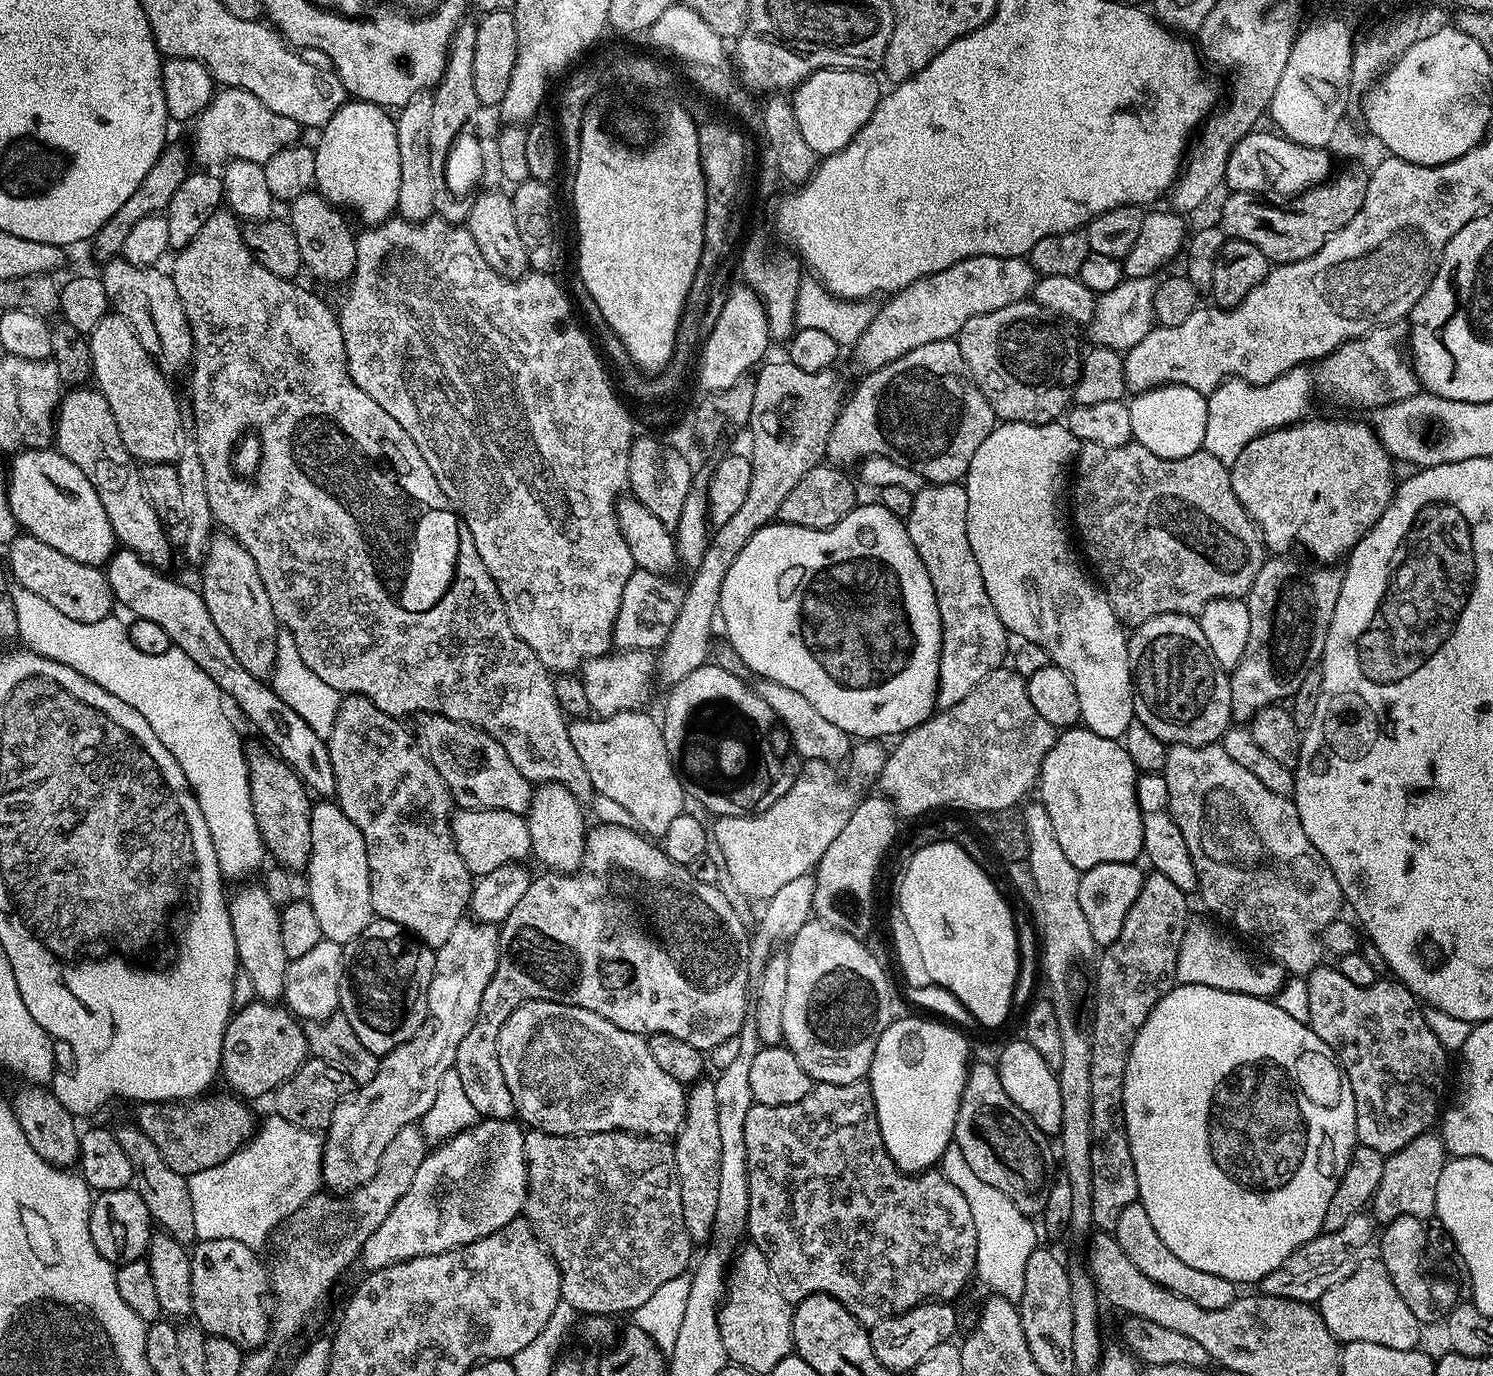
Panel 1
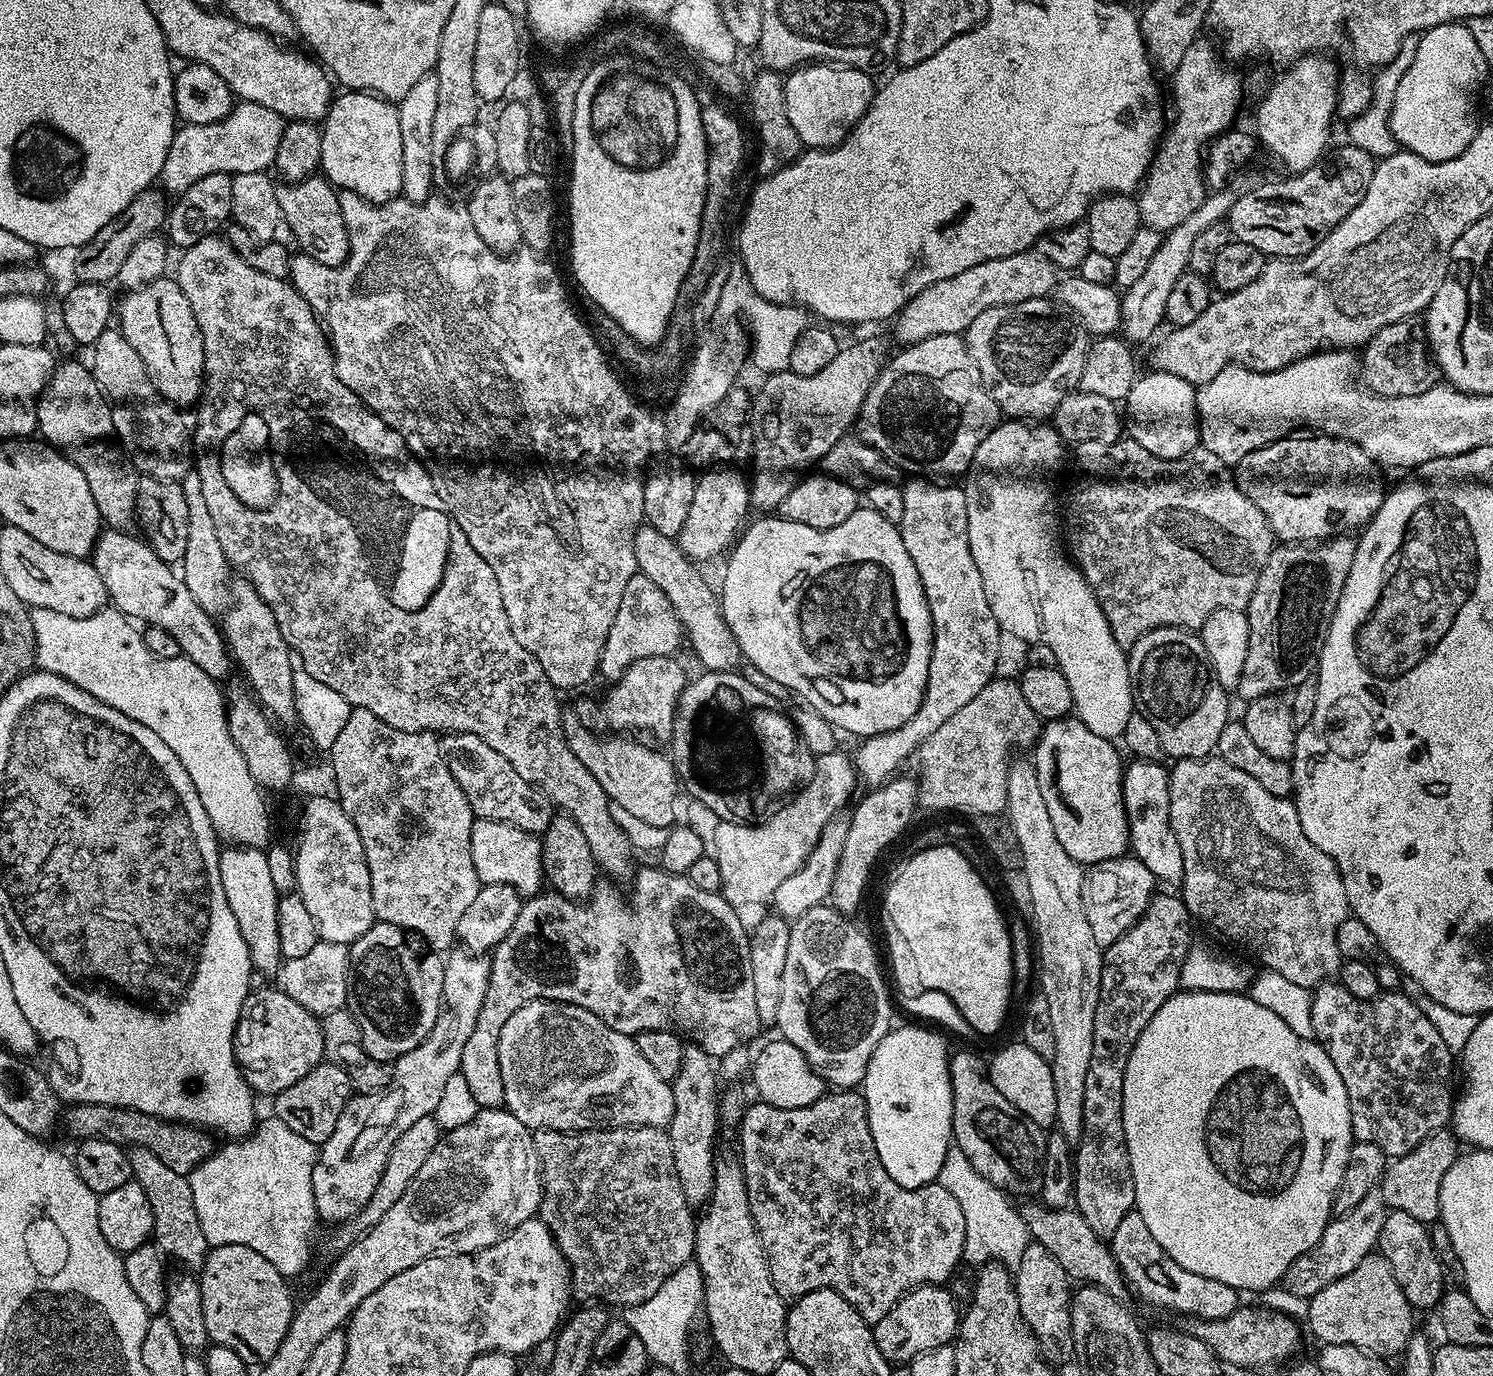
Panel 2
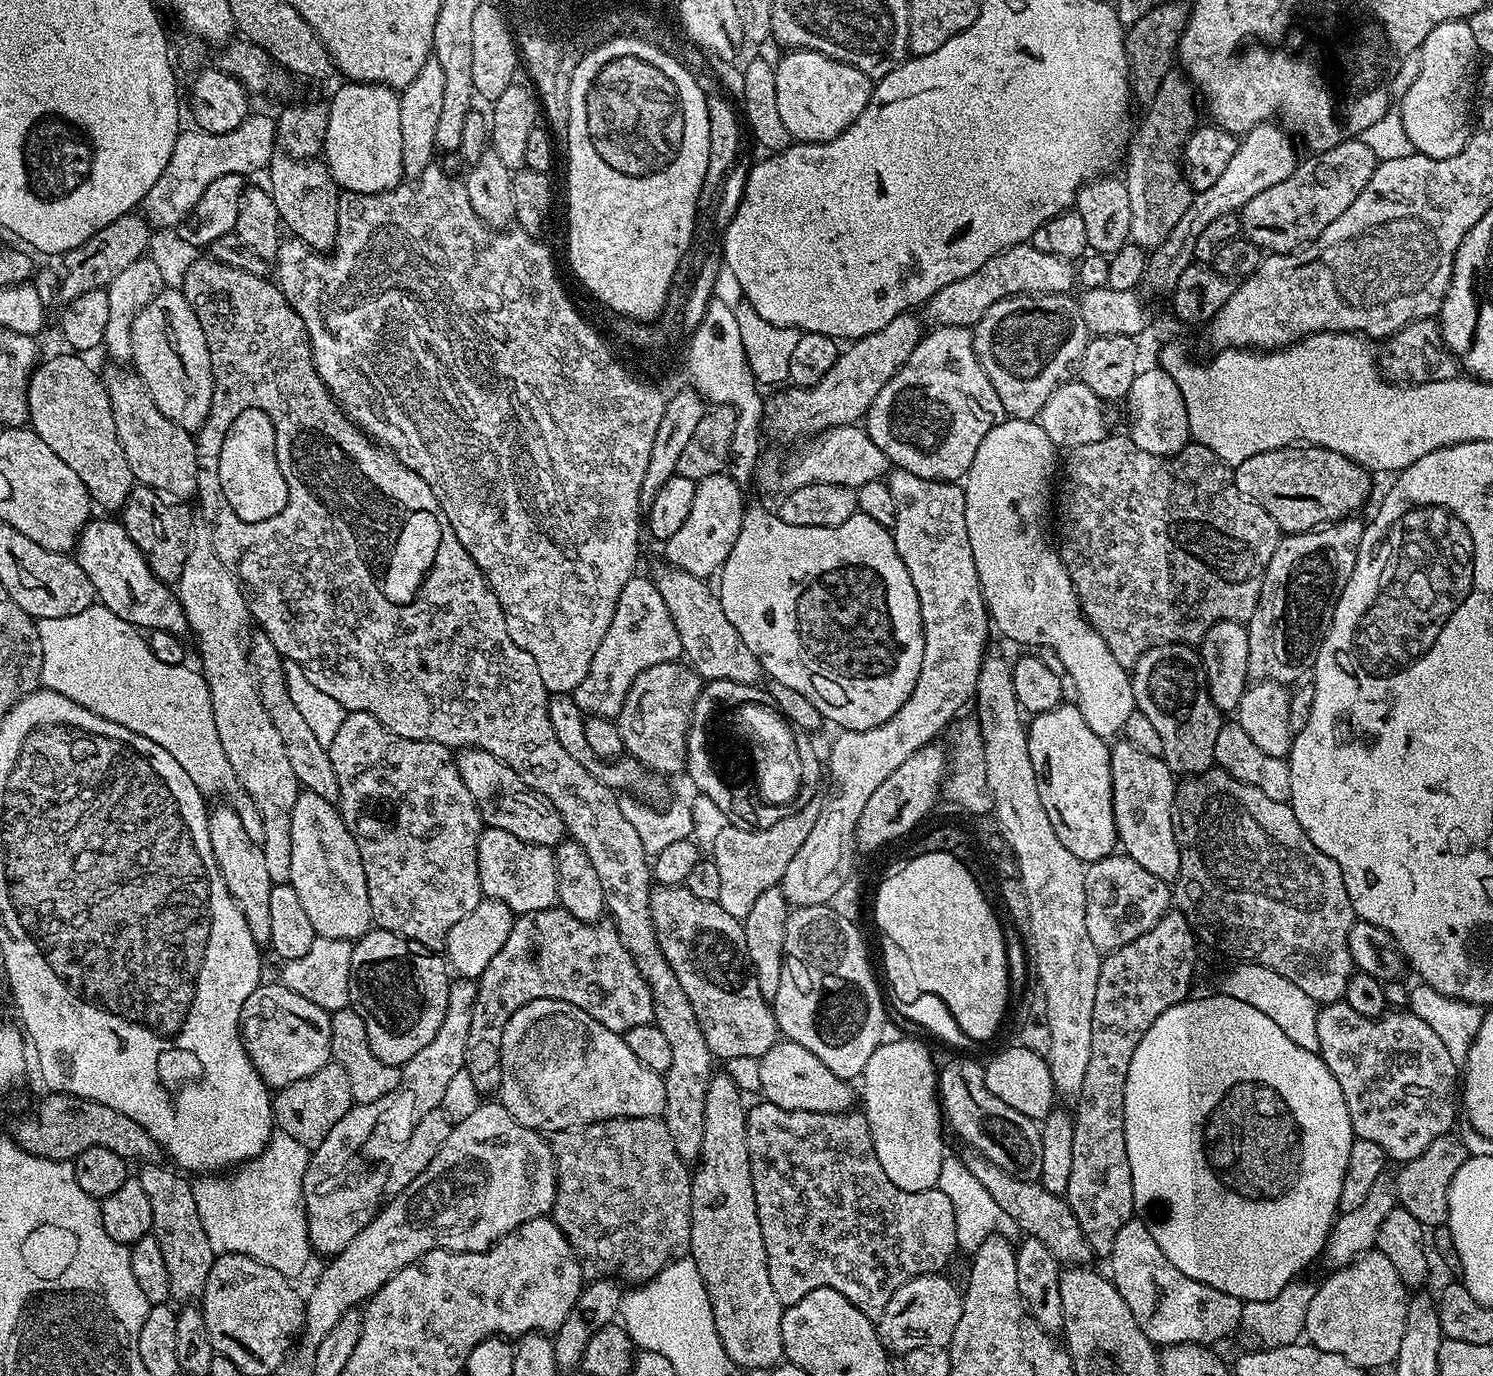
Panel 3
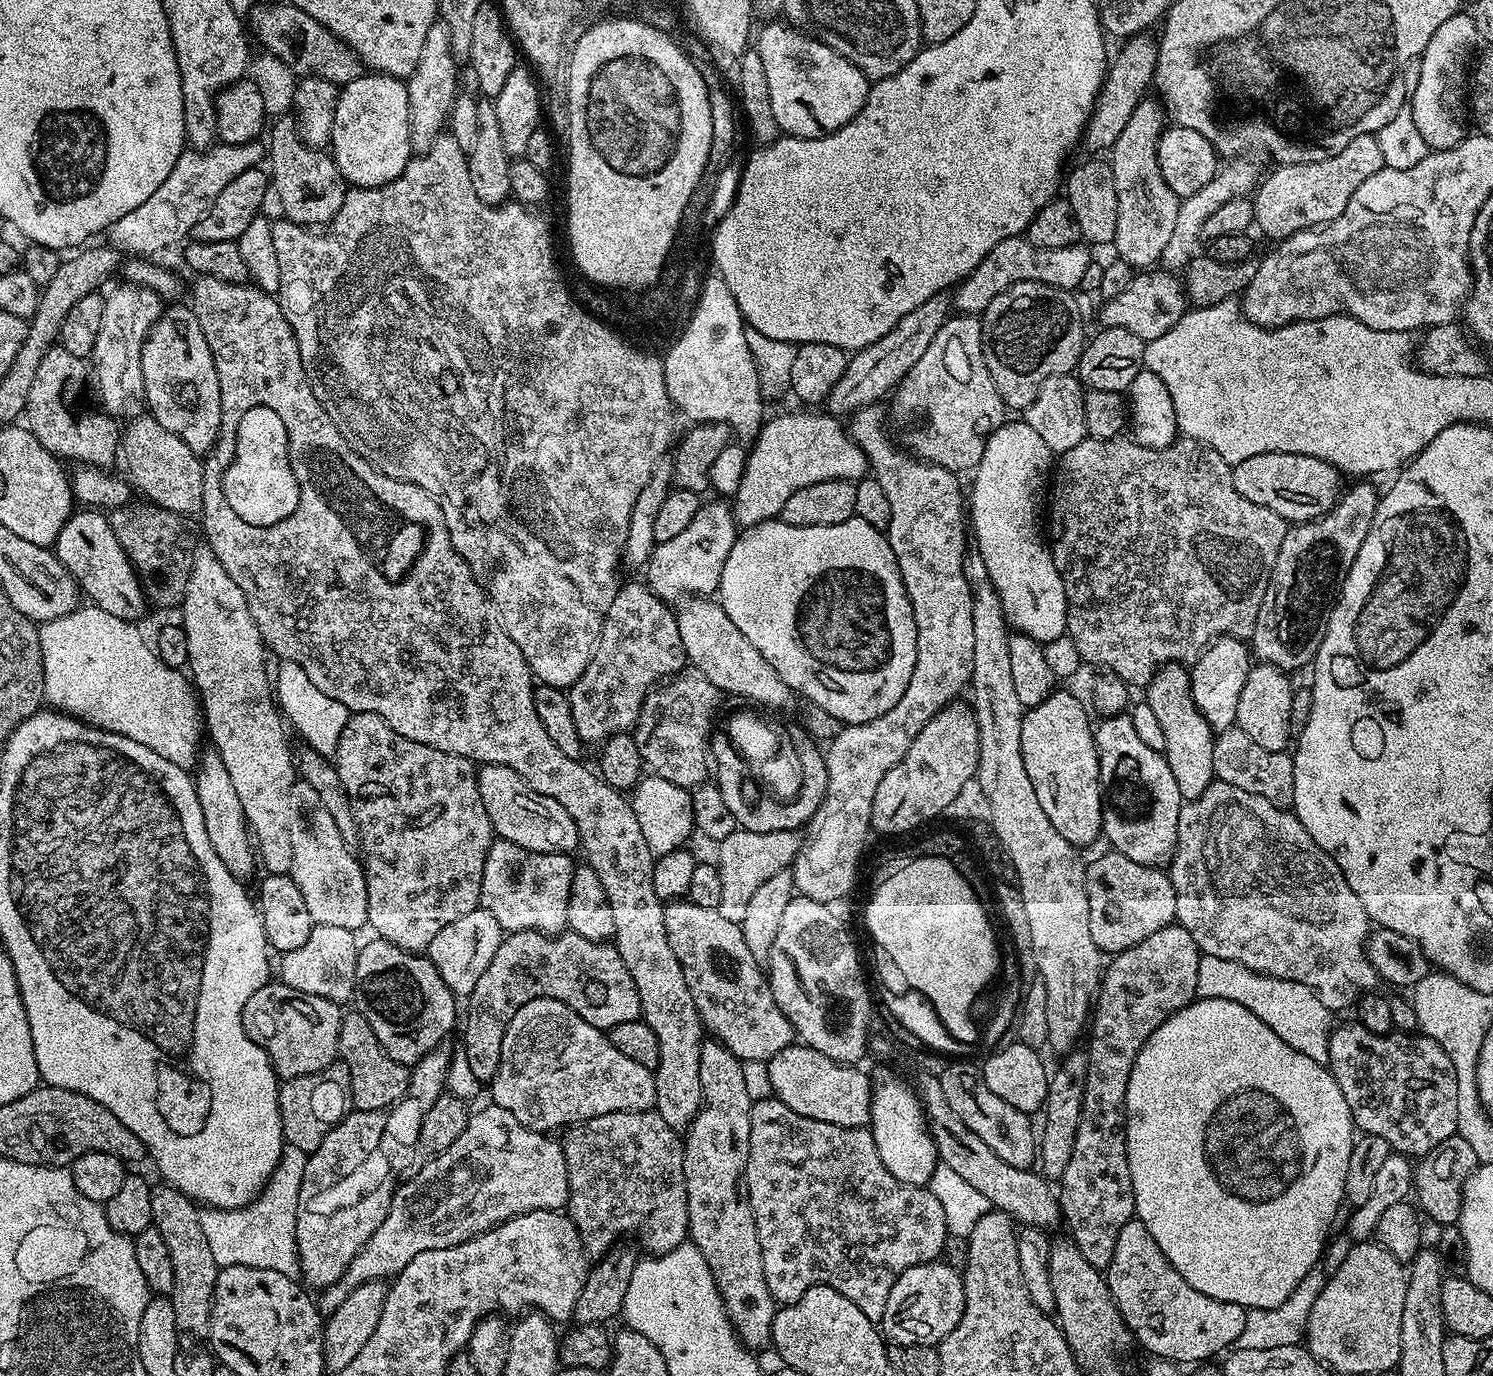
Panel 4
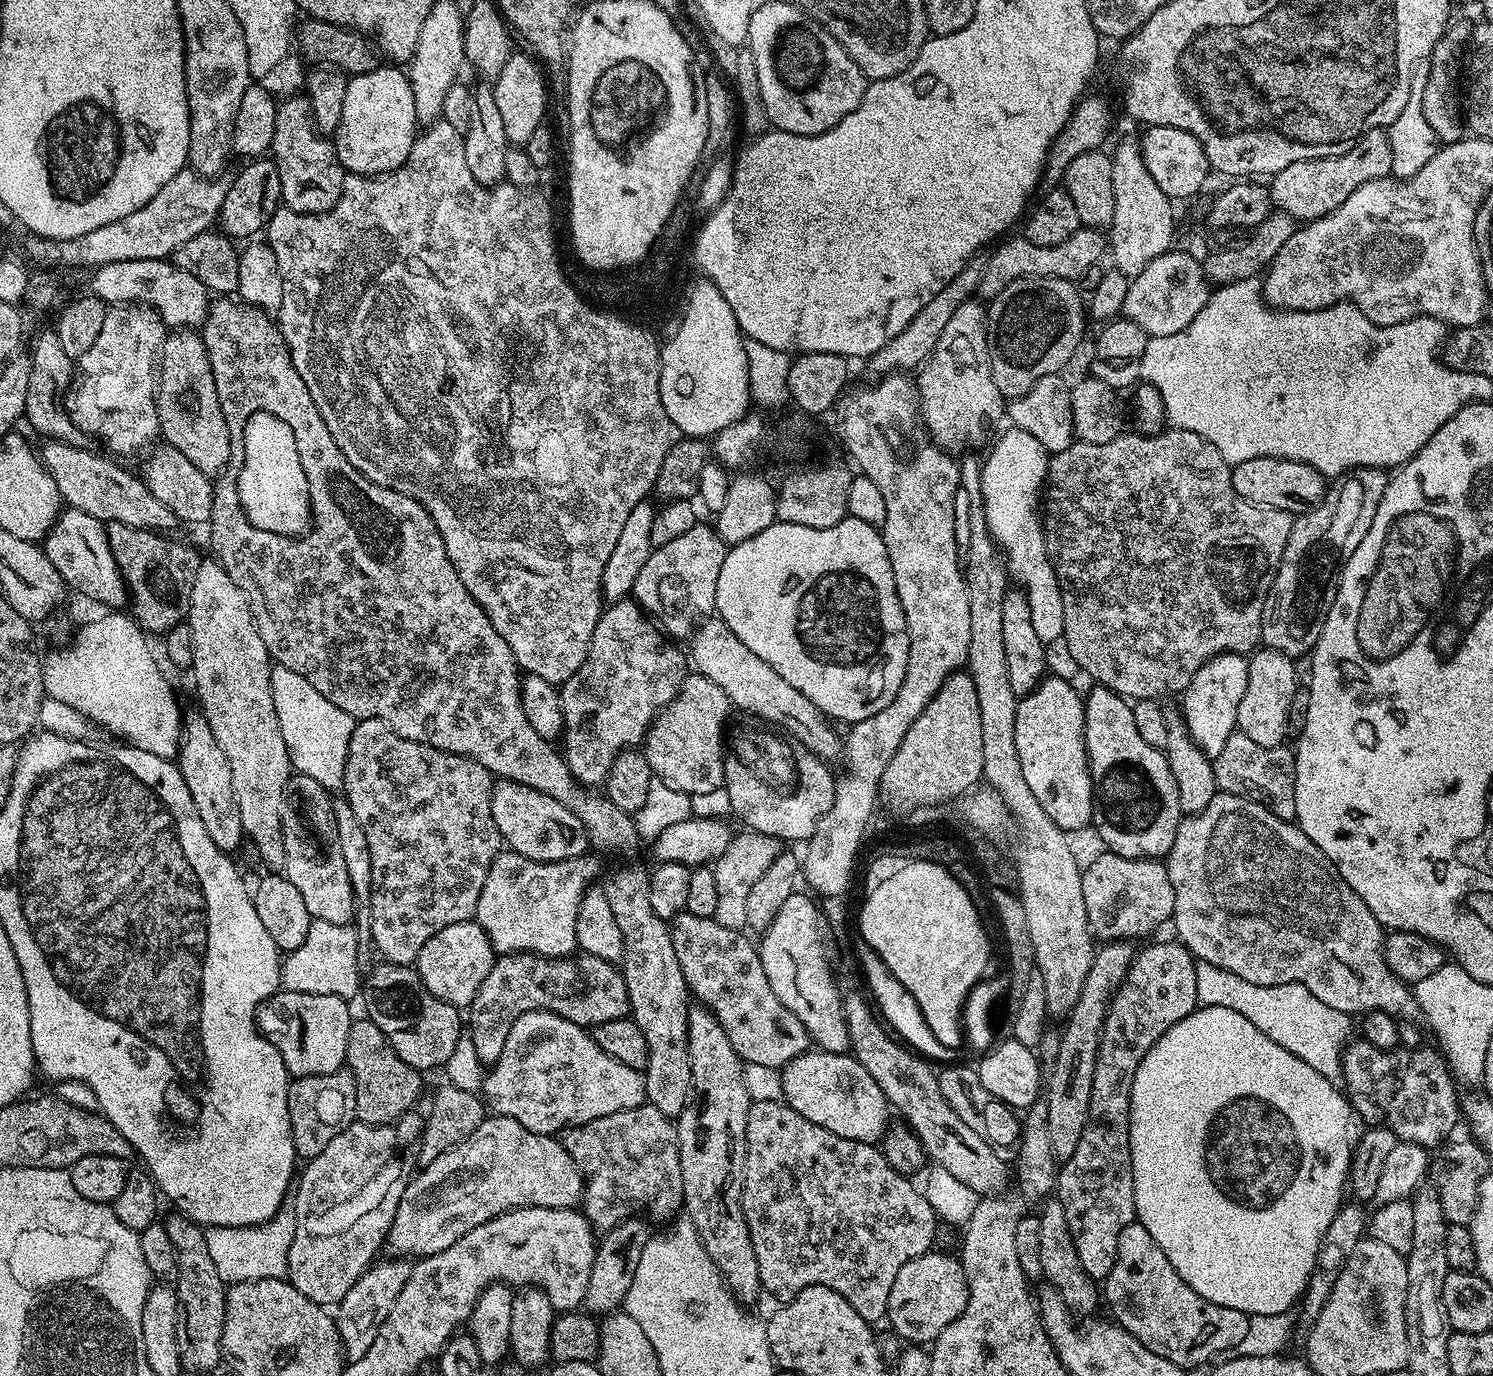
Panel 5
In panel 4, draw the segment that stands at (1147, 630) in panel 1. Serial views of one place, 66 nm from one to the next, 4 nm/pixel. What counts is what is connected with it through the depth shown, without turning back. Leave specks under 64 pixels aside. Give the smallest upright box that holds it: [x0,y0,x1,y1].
[1146,662,1216,800]

